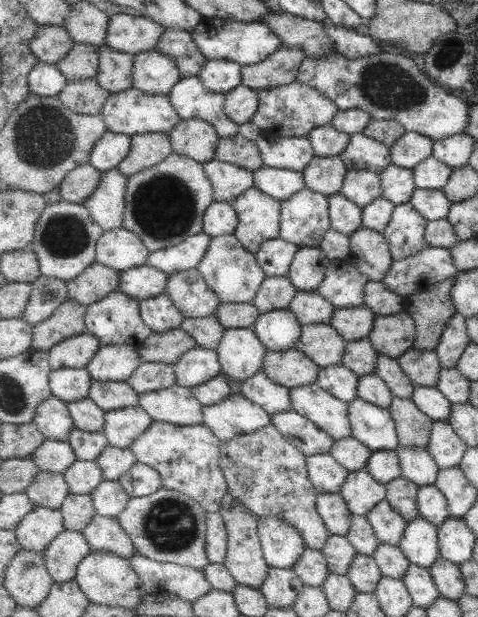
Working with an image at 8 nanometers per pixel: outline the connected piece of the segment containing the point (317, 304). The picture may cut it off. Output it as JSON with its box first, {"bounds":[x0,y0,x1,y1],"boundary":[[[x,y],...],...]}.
{"bounds":[289,291,337,325],"boundary":[[[299,291],[289,309],[302,325],[328,324],[333,320],[337,307],[317,291]]]}

